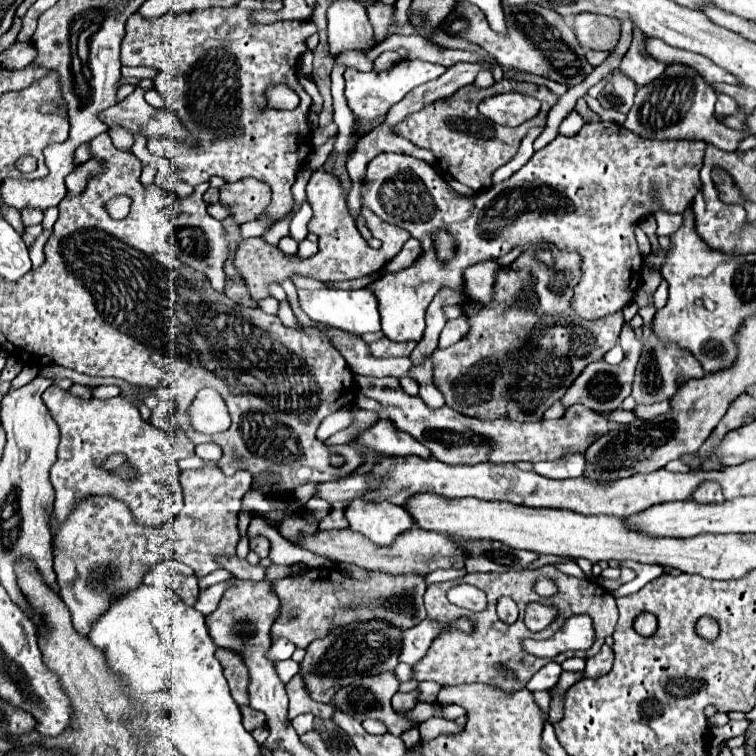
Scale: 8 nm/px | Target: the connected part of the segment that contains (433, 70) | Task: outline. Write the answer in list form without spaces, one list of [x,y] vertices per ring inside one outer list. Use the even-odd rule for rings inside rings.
[[[406,59],[406,61],[400,61],[396,63],[394,67],[390,67],[388,71],[382,71],[382,73],[362,73],[362,71],[356,71],[354,67],[348,67],[346,73],[344,73],[344,79],[346,79],[346,99],[348,99],[348,105],[350,109],[354,111],[354,115],[368,123],[372,119],[376,119],[378,115],[384,115],[388,113],[388,109],[398,103],[400,99],[404,99],[406,93],[410,93],[414,87],[426,83],[426,81],[432,81],[432,79],[438,79],[442,73],[446,71],[444,65],[436,65],[436,63],[428,63],[428,61],[422,61],[422,59]]]

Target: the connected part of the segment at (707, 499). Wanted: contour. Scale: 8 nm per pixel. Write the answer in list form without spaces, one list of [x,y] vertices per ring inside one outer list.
[[[704,481],[704,483],[700,483],[700,487],[696,487],[692,499],[696,503],[722,503],[724,495],[716,481]]]

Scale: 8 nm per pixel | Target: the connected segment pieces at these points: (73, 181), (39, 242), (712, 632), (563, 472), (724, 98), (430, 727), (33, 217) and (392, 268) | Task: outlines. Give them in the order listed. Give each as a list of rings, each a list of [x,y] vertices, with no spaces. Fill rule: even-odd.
[[[92,159],[84,165],[80,165],[76,171],[72,171],[66,177],[66,187],[70,195],[78,195],[80,191],[84,191],[84,187],[88,185],[88,179],[92,179],[92,175],[98,175],[104,169],[104,163],[100,163],[100,159]]]
[[[44,229],[36,239],[34,243],[30,245],[30,259],[32,259],[32,267],[40,267],[44,263],[44,243],[48,241],[48,237],[52,235],[52,229]]]
[[[704,617],[704,619],[698,621],[696,631],[698,631],[698,635],[704,637],[704,639],[716,639],[716,635],[718,635],[718,625],[716,625],[714,619],[706,619],[706,617]]]
[[[570,453],[556,461],[542,461],[534,465],[534,473],[546,475],[552,479],[570,479],[582,477],[586,467],[584,453]]]
[[[718,95],[716,113],[718,115],[732,115],[732,113],[736,113],[736,101],[732,97],[728,97],[728,95]]]
[[[433,717],[421,723],[418,729],[422,740],[430,741],[442,734],[460,733],[464,730],[464,725],[458,725],[454,721]]]
[[[20,209],[20,215],[22,215],[22,223],[28,227],[28,225],[42,223],[44,213],[40,209]]]
[[[410,239],[406,245],[401,249],[400,253],[388,262],[385,266],[386,273],[394,273],[400,269],[406,269],[410,266],[420,255],[422,255],[422,243],[418,239]]]

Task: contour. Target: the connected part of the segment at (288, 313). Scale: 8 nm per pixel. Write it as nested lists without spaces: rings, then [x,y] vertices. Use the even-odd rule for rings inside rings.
[[[280,301],[280,309],[278,309],[278,317],[282,319],[282,323],[284,323],[284,325],[300,329],[300,327],[296,325],[296,319],[292,319],[292,317],[294,317],[294,313],[292,313],[292,309],[290,309],[288,301]]]

